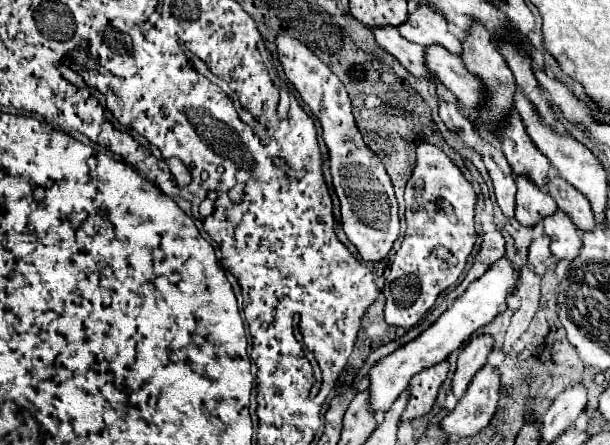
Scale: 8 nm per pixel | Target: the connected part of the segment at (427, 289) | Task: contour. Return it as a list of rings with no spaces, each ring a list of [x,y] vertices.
[[[420,143],[416,147],[416,167],[406,183],[404,199],[406,199],[406,235],[400,249],[394,255],[394,261],[390,265],[390,275],[386,277],[382,293],[386,295],[386,307],[384,307],[386,323],[410,329],[434,305],[438,295],[450,285],[454,285],[462,275],[466,261],[476,243],[474,209],[478,195],[474,193],[472,185],[464,179],[462,171],[450,161],[450,157],[442,149],[430,143]]]

